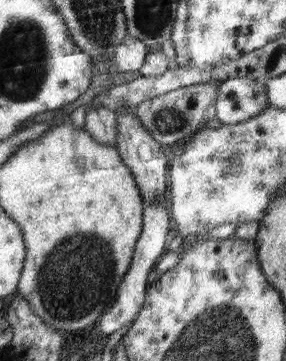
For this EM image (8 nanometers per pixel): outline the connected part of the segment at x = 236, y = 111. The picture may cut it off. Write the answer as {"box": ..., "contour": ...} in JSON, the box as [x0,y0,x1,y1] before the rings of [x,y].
{"box":[214,77,270,124],"contour":[[[248,77],[229,78],[222,81],[218,87],[218,94],[215,100],[215,110],[217,115],[214,117],[223,124],[240,124],[251,118],[256,118],[264,108],[270,107],[268,103],[268,93],[264,80],[251,79]]]}

